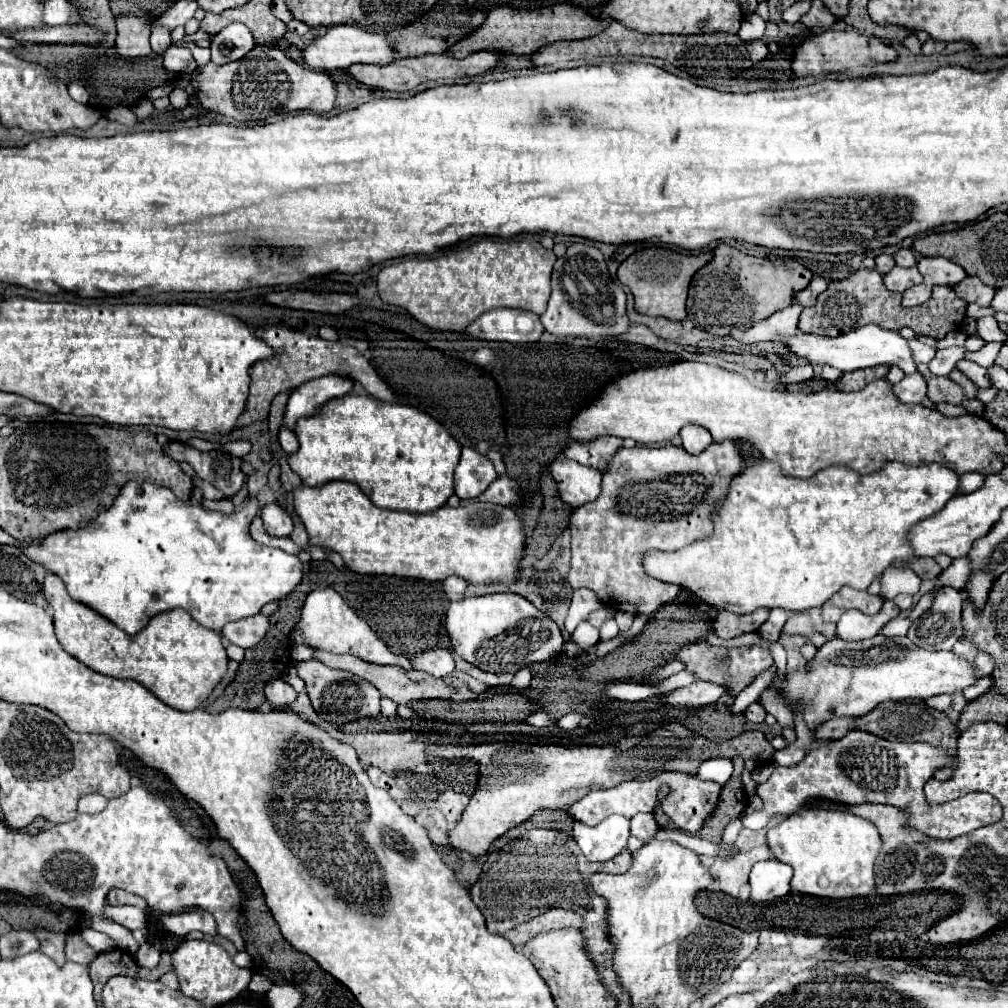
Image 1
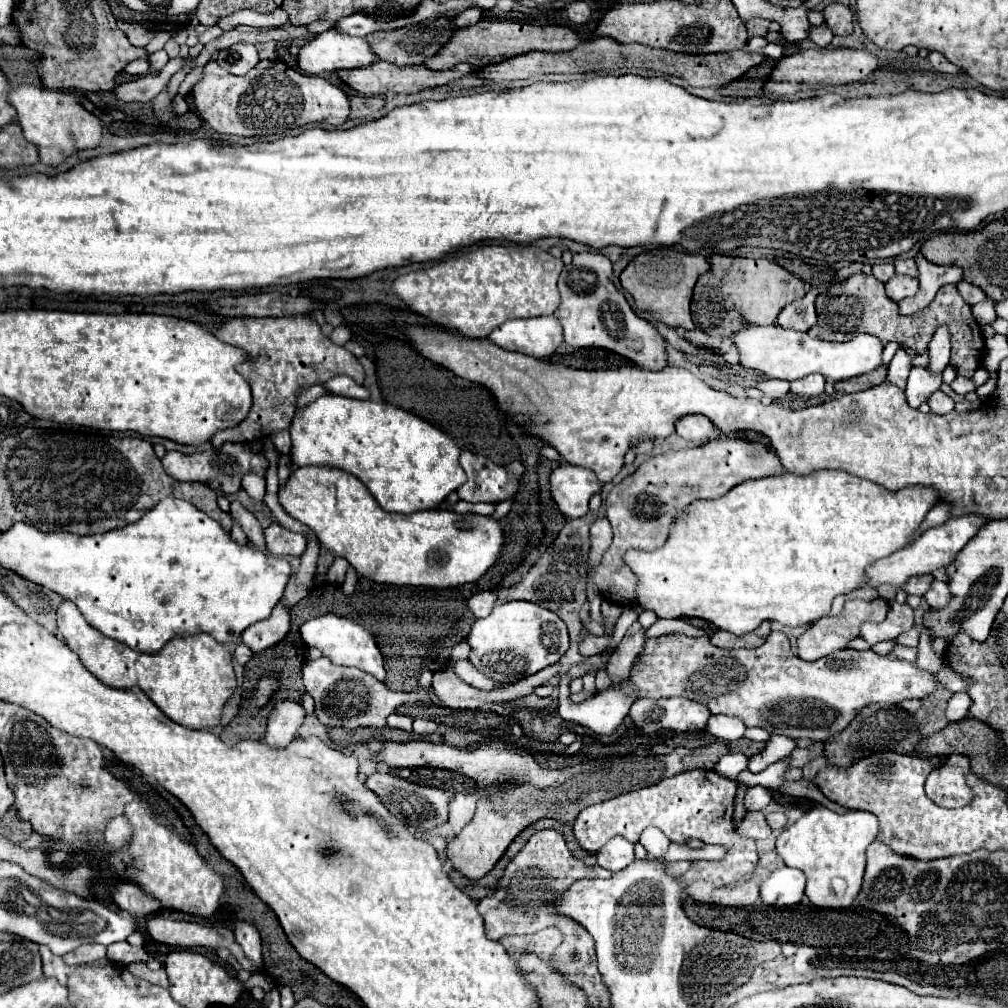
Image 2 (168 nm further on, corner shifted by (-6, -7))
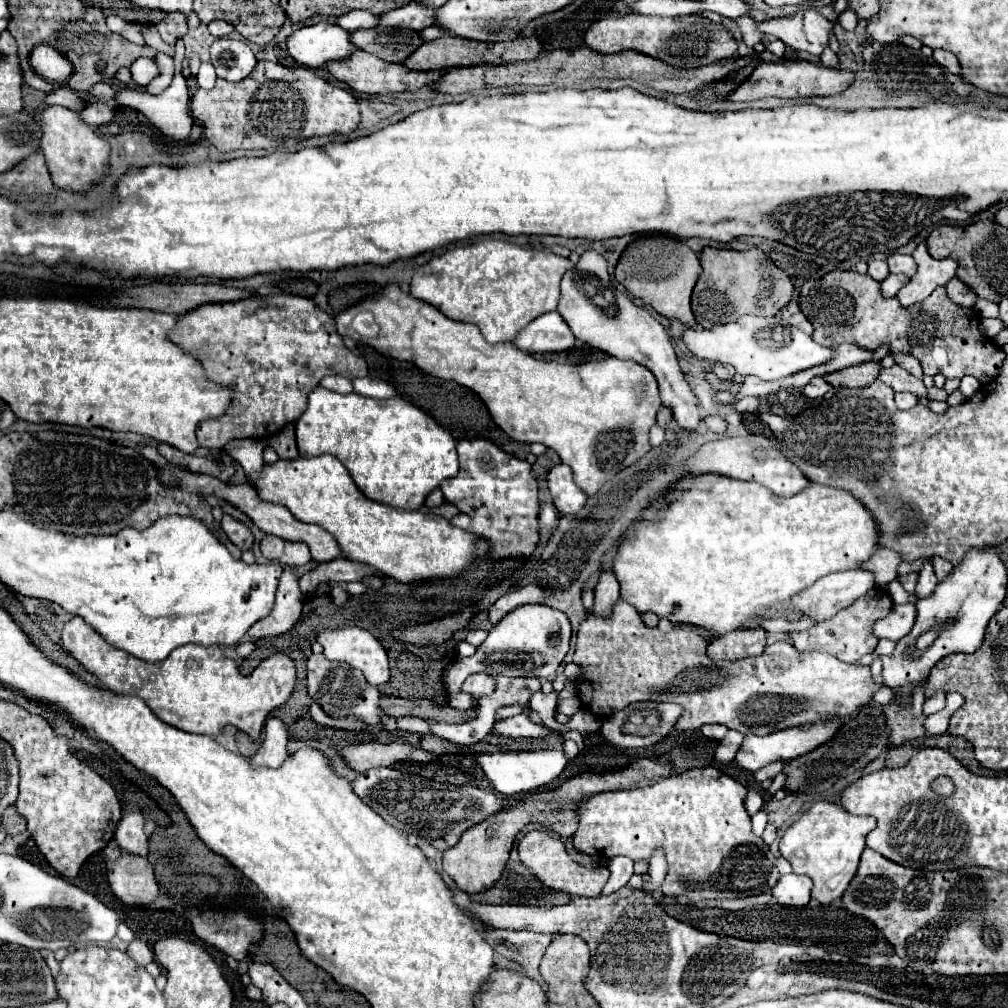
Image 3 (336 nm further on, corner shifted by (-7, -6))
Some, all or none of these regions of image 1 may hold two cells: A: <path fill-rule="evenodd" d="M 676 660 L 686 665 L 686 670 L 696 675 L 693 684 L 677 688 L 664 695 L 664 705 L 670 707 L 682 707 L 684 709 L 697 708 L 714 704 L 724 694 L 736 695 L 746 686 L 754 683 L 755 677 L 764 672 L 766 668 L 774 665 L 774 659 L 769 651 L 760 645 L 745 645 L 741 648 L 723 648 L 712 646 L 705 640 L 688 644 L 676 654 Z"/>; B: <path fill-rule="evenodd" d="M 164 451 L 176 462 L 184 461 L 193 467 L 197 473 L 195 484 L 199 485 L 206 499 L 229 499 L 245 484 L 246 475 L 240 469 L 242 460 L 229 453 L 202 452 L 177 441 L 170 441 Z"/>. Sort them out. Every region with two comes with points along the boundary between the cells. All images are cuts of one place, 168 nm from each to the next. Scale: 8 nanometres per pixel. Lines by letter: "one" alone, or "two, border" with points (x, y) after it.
A: two, border (696, 679), (704, 678), (708, 681), (727, 684), (730, 693)
B: two, border (197, 477), (200, 476), (210, 482), (224, 497)

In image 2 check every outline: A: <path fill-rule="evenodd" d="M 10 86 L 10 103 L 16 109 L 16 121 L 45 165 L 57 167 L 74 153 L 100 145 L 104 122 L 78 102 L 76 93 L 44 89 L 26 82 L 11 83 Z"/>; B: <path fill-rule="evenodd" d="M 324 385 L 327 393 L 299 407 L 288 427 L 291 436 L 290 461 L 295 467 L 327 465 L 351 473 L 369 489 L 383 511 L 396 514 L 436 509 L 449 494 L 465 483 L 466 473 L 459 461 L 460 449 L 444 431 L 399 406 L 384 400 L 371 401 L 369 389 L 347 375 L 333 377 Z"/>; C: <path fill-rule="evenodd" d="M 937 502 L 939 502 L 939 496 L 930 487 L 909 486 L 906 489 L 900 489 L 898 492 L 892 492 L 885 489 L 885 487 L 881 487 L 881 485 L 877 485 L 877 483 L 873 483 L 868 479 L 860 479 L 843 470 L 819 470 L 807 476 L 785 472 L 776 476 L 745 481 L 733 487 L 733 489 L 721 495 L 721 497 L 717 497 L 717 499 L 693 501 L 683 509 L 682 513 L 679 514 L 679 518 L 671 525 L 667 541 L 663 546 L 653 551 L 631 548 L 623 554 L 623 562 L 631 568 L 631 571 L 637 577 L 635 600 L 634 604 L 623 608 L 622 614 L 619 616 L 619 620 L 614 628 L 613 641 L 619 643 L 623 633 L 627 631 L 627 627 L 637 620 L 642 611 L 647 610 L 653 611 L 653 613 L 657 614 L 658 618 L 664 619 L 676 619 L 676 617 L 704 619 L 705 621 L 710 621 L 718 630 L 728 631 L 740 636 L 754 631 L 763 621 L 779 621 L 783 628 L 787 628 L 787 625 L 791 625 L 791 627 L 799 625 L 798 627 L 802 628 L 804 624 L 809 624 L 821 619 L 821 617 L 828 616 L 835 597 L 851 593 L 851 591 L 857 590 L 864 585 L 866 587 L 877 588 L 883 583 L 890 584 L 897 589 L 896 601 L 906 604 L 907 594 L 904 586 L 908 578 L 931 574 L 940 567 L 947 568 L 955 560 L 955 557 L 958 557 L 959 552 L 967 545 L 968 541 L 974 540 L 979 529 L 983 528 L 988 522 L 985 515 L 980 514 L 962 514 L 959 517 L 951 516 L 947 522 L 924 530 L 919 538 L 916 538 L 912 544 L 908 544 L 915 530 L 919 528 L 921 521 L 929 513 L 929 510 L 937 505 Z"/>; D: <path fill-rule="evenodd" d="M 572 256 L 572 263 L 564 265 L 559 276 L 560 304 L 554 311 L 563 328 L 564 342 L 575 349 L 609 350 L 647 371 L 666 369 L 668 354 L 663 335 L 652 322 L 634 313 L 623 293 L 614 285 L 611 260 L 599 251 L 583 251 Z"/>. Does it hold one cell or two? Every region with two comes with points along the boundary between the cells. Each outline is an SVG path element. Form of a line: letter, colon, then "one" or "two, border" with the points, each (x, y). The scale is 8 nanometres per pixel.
A: one
B: two, border (327, 392), (341, 394), (345, 397), (369, 399)
C: two, border (908, 545), (904, 545), (898, 550), (869, 564), (865, 568), (865, 584)
D: one

